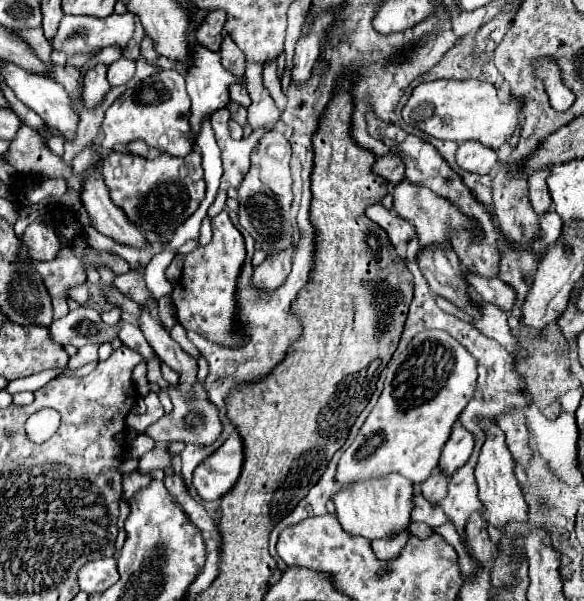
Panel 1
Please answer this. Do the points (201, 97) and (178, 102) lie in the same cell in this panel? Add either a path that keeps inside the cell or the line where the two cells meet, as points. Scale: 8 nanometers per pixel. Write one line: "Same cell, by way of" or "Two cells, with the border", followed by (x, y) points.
Two cells, with the border (183, 74), (186, 81), (187, 93), (191, 100), (189, 121), (191, 128), (191, 139), (194, 143)

